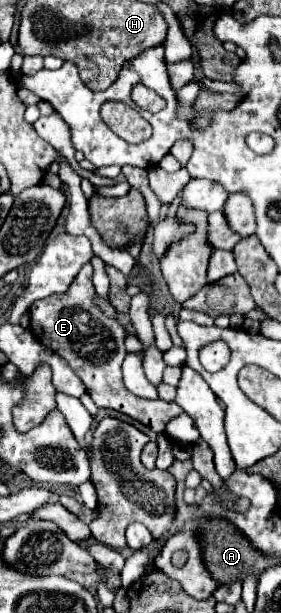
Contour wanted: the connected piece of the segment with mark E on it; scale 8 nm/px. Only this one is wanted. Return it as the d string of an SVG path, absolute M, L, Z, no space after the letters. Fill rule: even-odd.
M87 263L63 295L51 295L47 299L35 301L29 307L31 313L31 331L33 335L55 353L59 353L65 361L69 361L71 369L81 377L87 387L87 393L97 403L97 407L115 409L125 413L155 433L163 433L167 421L177 417L183 409L179 405L163 401L163 399L139 399L129 393L123 385L121 377L121 363L127 355L125 351L125 329L117 323L107 319L99 307L93 303L95 287L93 287L93 265Z

